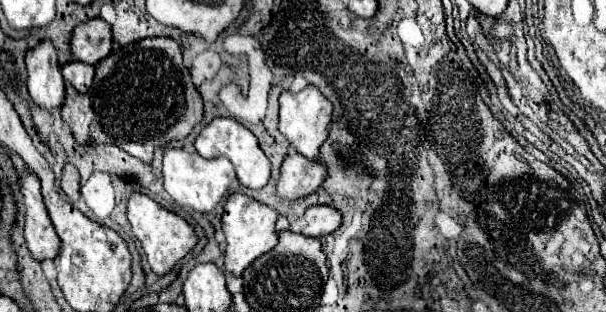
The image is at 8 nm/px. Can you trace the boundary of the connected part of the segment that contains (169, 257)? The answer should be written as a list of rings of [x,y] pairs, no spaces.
[[[135,192],[135,194],[129,196],[127,218],[133,226],[133,234],[143,244],[143,250],[147,254],[147,260],[149,260],[153,272],[159,274],[159,276],[171,272],[173,266],[181,258],[185,258],[195,248],[195,244],[199,242],[193,226],[187,220],[183,220],[181,216],[165,210],[163,206],[159,206],[155,200],[151,200],[147,194],[141,194],[141,192]]]

